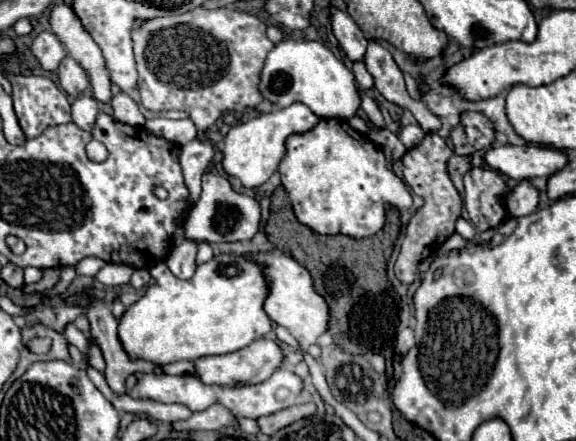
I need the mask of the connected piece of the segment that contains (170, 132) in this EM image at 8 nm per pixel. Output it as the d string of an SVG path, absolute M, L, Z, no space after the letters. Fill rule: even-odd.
M152 118L146 120L144 128L156 136L166 138L168 142L174 144L186 144L190 142L190 134L198 134L196 126L192 124L192 120L168 120L168 118Z

